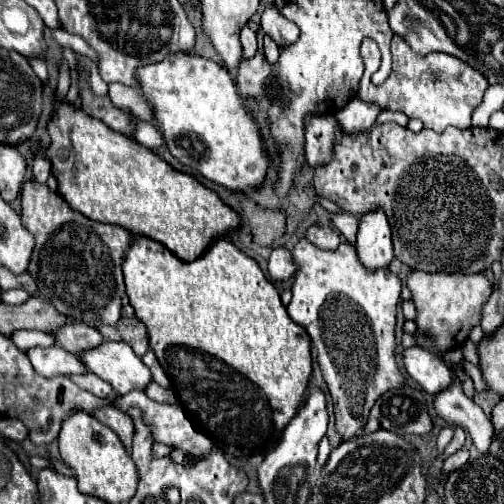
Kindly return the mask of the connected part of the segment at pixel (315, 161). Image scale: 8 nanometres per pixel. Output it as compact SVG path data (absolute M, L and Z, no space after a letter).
M332 113L306 119L306 161L312 169L330 163L338 137L338 121Z

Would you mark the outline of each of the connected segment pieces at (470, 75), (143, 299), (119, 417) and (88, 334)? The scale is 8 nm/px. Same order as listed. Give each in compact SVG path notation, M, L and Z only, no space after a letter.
M394 35L390 44L392 71L380 87L372 85L370 78L363 75L358 89L358 99L374 103L380 111L400 111L410 119L420 119L424 127L444 133L448 125L458 129L472 127L472 113L482 103L488 81L468 63L454 55L434 51L430 55L418 55L410 51L410 45L400 35Z
M134 237L126 249L126 257L122 263L122 271L124 271L124 281L126 281L126 295L130 297L130 305L136 311L136 317L146 325L148 329L148 337L150 337L150 349L156 353L158 363L162 365L162 369L166 371L168 379L170 379L170 387L180 403L180 407L184 409L184 415L190 419L190 423L202 431L204 435L208 435L212 439L212 443L242 459L242 457L254 457L254 455L266 455L268 451L272 451L272 447L276 445L278 437L282 435L282 429L288 425L288 421L292 419L292 415L296 415L296 409L302 405L304 401L304 391L312 373L312 357L310 357L310 337L306 333L304 327L300 327L298 323L294 323L286 311L286 307L280 301L278 291L274 289L274 285L264 277L262 269L258 267L258 263L254 259L250 259L248 255L244 255L236 245L232 245L226 237L218 237L208 245L208 251L202 253L198 259L194 261L184 261L178 255L174 255L170 249L166 249L164 245L160 245L154 239L148 237Z
M106 407L106 409L94 411L94 417L98 417L104 425L108 425L112 431L116 431L120 441L124 443L126 451L130 451L132 439L134 439L134 421L126 413L112 409L112 407Z
M70 321L66 323L66 327L58 327L58 331L52 331L50 335L54 337L54 343L58 347L70 353L78 353L82 349L90 349L102 343L102 335L98 329L78 321Z

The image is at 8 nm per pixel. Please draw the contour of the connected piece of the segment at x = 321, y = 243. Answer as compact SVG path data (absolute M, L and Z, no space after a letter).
M312 225L310 229L306 229L304 237L320 249L334 249L340 243L340 235L326 225L324 227L322 225Z

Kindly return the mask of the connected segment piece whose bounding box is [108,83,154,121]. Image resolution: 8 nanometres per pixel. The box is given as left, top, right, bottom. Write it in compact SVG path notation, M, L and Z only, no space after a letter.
M110 83L108 97L110 97L110 101L116 107L126 107L134 115L138 115L140 119L144 119L144 121L150 121L152 119L154 121L154 115L150 111L148 103L144 101L144 97L140 95L140 89L138 87L126 87L126 85L120 85L120 83Z

